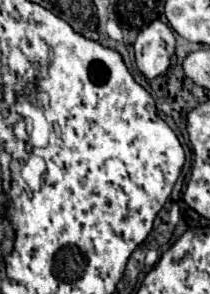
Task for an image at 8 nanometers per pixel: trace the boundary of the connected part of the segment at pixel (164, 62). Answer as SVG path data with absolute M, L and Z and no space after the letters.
M151 22L135 40L135 62L147 78L165 74L175 54L175 36L165 22Z

